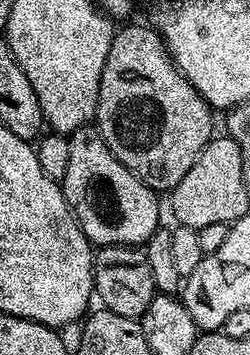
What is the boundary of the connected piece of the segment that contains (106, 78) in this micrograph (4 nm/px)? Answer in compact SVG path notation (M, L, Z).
M151 25L124 26L121 30L119 27L113 33L106 68L102 68L94 122L110 152L114 152L116 159L128 171L137 174L152 190L171 192L178 180L190 172L190 164L198 160L198 152L202 152L202 148L214 136L212 117L212 107L172 63L166 44Z

